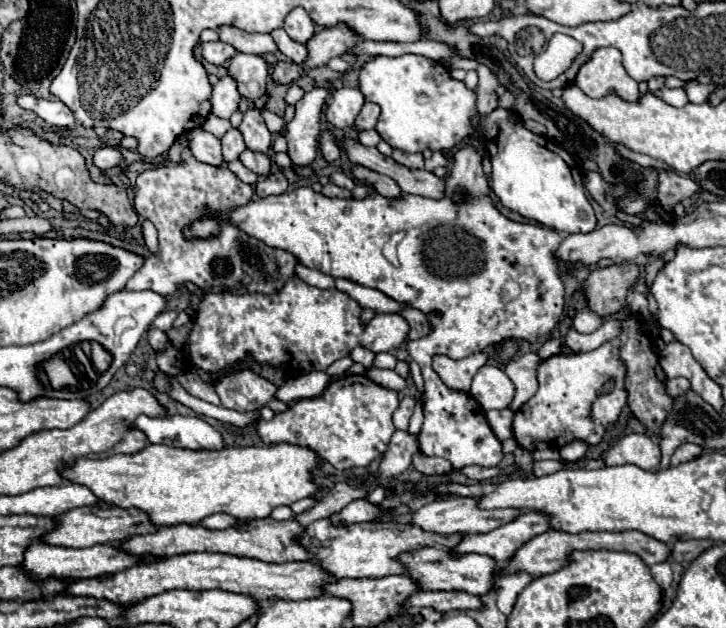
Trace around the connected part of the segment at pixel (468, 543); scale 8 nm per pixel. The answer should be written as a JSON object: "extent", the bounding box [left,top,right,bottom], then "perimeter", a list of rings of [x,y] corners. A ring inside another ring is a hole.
{"extent":[452,512,550,566],"perimeter":[[[524,512],[516,520],[502,524],[494,528],[492,532],[478,532],[478,534],[466,534],[452,552],[456,556],[464,554],[484,554],[498,562],[498,566],[506,564],[514,552],[528,542],[530,538],[550,530],[548,516],[542,512]]]}

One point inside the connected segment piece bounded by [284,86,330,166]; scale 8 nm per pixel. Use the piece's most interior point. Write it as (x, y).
(302, 133)

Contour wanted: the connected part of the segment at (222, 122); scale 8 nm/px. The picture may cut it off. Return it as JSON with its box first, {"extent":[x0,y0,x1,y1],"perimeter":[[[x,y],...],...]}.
{"extent":[202,114,231,139],"perimeter":[[[209,114],[202,128],[221,139],[222,136],[229,130],[229,128],[231,128],[231,124],[229,120],[221,119],[213,114]]]}

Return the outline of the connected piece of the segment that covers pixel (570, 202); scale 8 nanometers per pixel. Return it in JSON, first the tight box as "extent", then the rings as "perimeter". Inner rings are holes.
{"extent":[482,108,598,234],"perimeter":[[[496,108],[482,124],[492,160],[492,190],[506,208],[564,234],[592,232],[598,226],[594,208],[586,198],[582,170],[564,148],[546,136],[532,134],[514,112],[502,108]]]}

